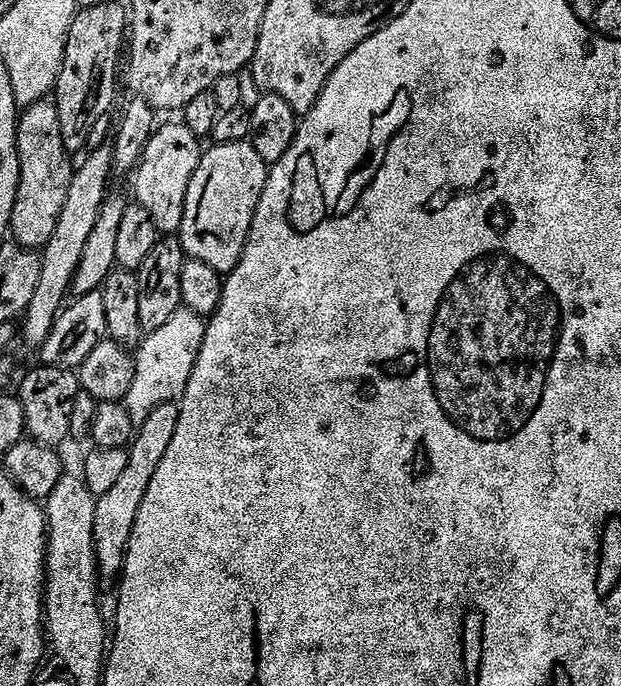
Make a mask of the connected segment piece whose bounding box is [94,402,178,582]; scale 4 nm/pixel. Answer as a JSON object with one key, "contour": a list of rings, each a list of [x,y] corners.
{"contour":[[[175,403],[159,404],[139,425],[134,439],[127,449],[128,461],[126,470],[122,470],[122,478],[110,486],[106,494],[102,494],[96,501],[96,513],[94,514],[94,550],[96,551],[96,570],[101,581],[119,581],[124,571],[124,558],[128,549],[130,534],[134,518],[142,502],[152,478],[154,470],[158,468],[158,462],[166,454],[176,429]]]}

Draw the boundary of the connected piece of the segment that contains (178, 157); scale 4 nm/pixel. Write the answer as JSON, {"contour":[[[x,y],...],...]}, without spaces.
{"contour":[[[183,122],[164,124],[149,135],[140,162],[131,173],[132,192],[135,203],[140,205],[154,222],[157,233],[176,234],[180,231],[186,190],[190,186],[192,176],[200,164],[202,155],[201,141],[188,129]]]}

